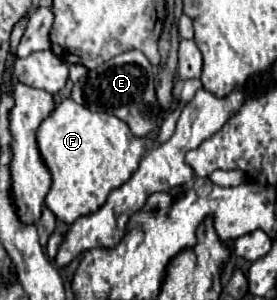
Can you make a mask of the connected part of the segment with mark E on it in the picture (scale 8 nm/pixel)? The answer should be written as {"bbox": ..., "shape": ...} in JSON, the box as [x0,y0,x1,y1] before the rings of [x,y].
{"bbox":[71,50,161,138],"shape":[[[139,50],[123,52],[101,64],[97,70],[91,70],[85,78],[75,82],[71,98],[93,112],[107,112],[121,118],[139,138],[151,134],[161,124],[161,114],[155,98],[153,66]]]}

